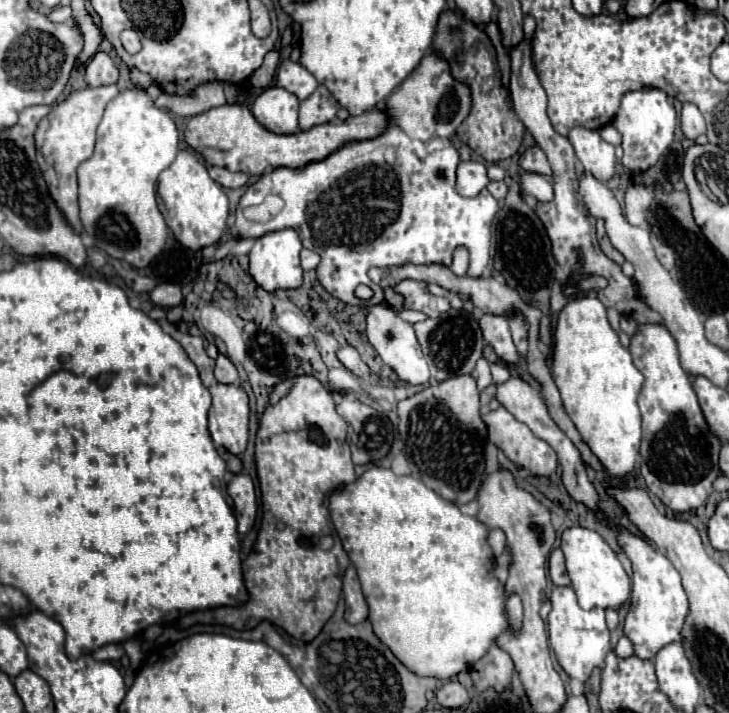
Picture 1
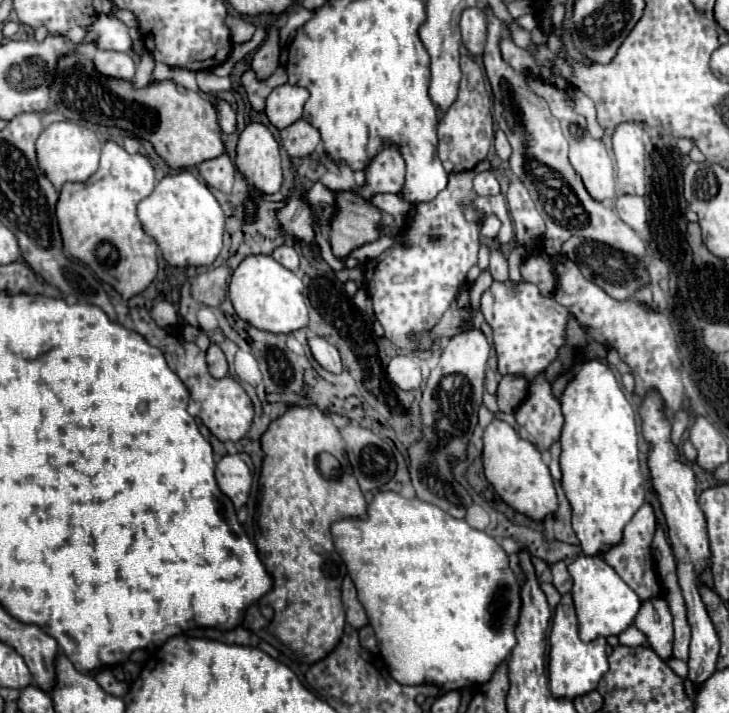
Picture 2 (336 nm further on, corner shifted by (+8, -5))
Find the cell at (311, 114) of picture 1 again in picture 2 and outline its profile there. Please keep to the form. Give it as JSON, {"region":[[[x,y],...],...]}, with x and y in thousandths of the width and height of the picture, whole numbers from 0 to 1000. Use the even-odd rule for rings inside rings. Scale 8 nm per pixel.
{"region":[[[416,165],[385,182],[385,202],[396,219],[424,219],[432,213],[438,199],[438,182]]]}

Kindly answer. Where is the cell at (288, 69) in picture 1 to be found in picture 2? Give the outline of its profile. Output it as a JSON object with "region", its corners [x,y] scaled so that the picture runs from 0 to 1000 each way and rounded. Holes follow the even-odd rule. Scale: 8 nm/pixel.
{"region":[[[399,118],[380,121],[366,135],[364,157],[366,157],[369,171],[380,182],[399,177],[405,168],[413,165],[421,137],[424,137],[424,126],[416,123],[416,121],[399,121]]]}

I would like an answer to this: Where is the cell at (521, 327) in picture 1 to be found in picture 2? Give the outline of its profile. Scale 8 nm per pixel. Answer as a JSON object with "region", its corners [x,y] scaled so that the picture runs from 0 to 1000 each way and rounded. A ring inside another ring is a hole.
{"region":[[[676,348],[674,351],[674,373],[671,373],[671,381],[674,381],[676,393],[682,393],[682,396],[698,393],[695,365],[693,365],[693,356],[687,353],[687,348]]]}

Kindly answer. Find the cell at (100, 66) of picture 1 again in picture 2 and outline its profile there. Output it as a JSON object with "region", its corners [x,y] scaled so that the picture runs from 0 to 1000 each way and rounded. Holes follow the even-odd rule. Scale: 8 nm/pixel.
{"region":[[[133,70],[128,81],[130,98],[147,109],[158,112],[182,112],[185,87],[182,79],[174,73],[152,73],[152,70]]]}

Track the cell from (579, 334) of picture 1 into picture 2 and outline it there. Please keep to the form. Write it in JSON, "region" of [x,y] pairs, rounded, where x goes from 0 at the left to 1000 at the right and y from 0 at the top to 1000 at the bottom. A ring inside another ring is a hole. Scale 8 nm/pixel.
{"region":[[[802,505],[789,525],[789,530],[778,539],[772,555],[772,606],[770,606],[770,665],[772,665],[772,687],[786,712],[786,743],[797,760],[802,777],[822,777],[824,771],[838,769],[855,752],[857,735],[868,727],[868,721],[885,704],[882,668],[877,656],[877,626],[874,626],[874,595],[871,578],[835,511],[822,505]]]}

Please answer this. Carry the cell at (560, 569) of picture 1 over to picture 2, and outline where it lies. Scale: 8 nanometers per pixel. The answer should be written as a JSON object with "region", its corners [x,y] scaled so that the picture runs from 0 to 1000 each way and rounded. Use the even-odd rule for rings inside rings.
{"region":[[[770,785],[761,788],[756,794],[756,805],[759,805],[759,822],[764,825],[764,830],[778,833],[783,827],[783,822],[786,822],[786,813],[783,813],[783,808],[778,802],[778,791],[770,788]]]}

